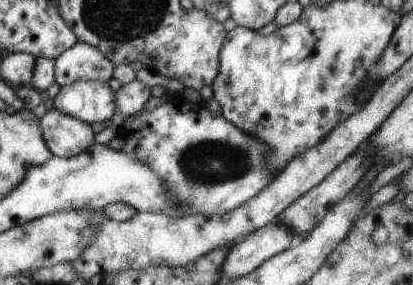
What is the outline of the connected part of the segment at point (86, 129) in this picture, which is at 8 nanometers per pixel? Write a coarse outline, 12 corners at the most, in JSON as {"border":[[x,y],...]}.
{"border":[[49,108],[38,123],[52,156],[93,143],[90,124]]}

